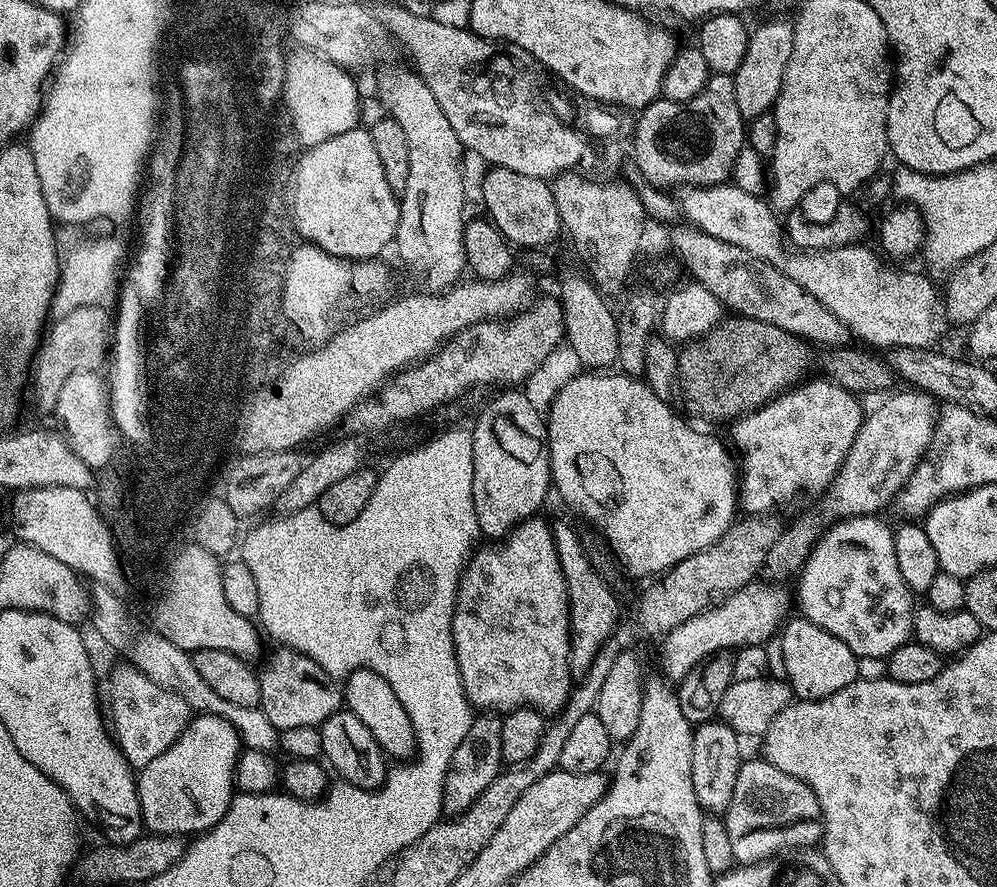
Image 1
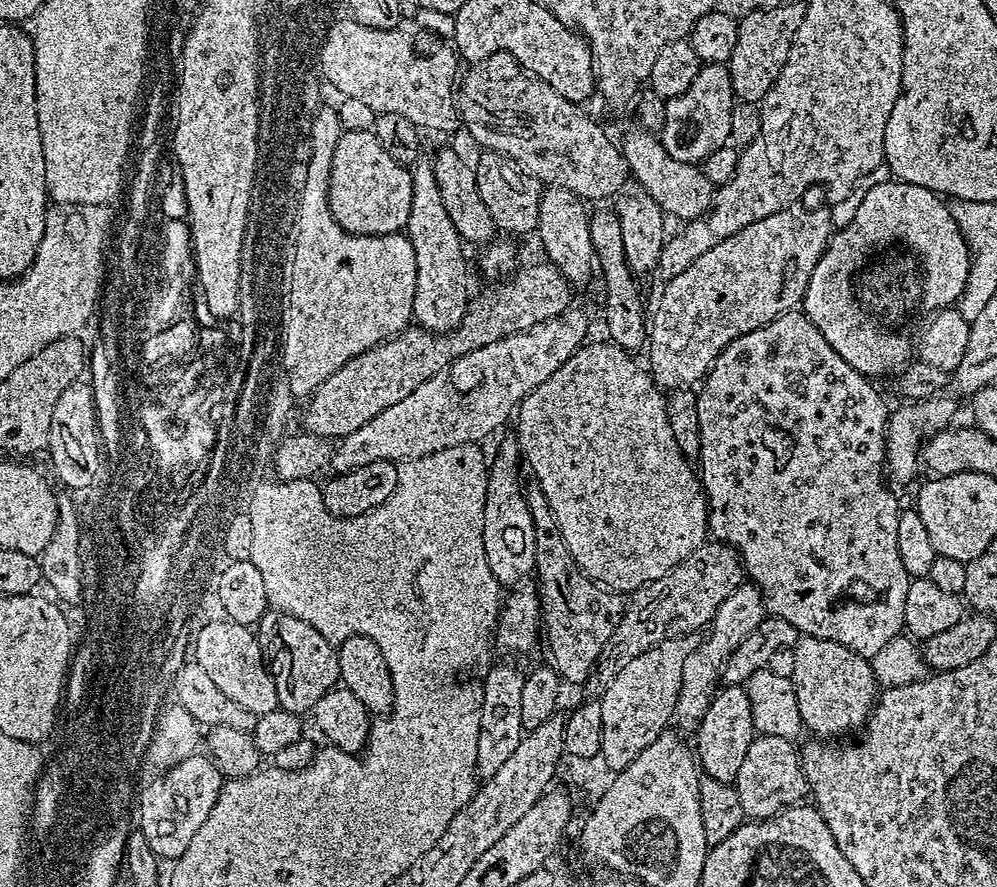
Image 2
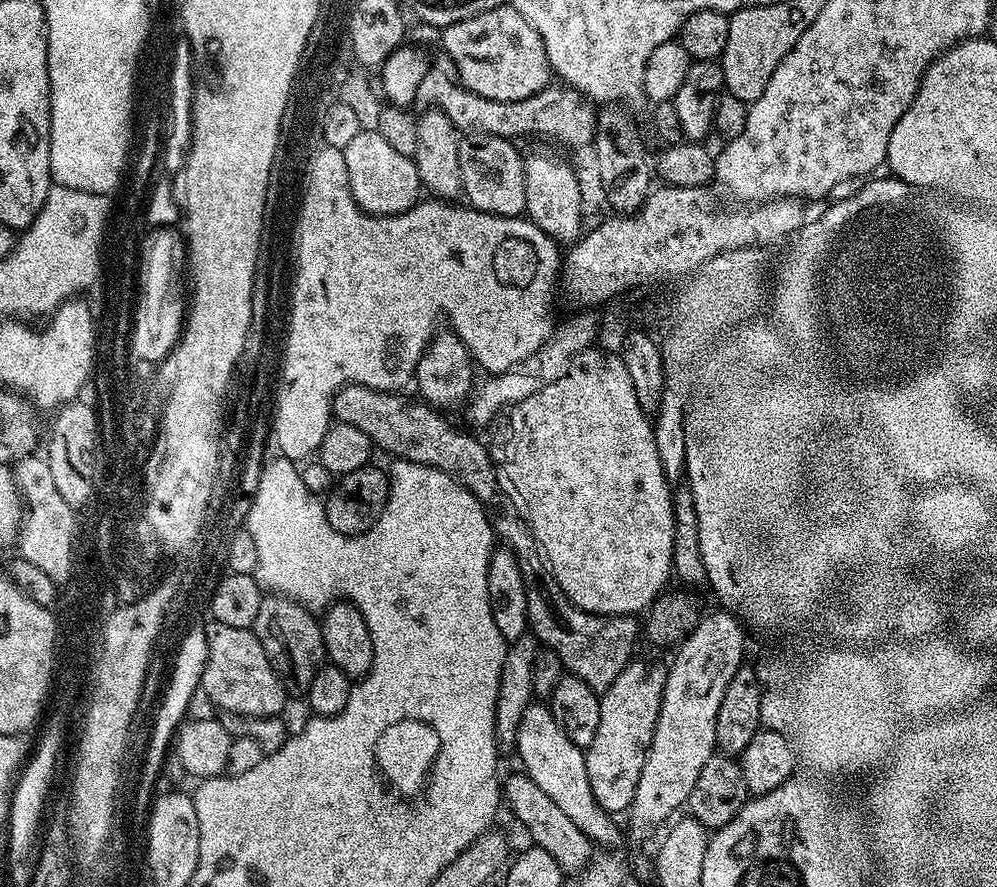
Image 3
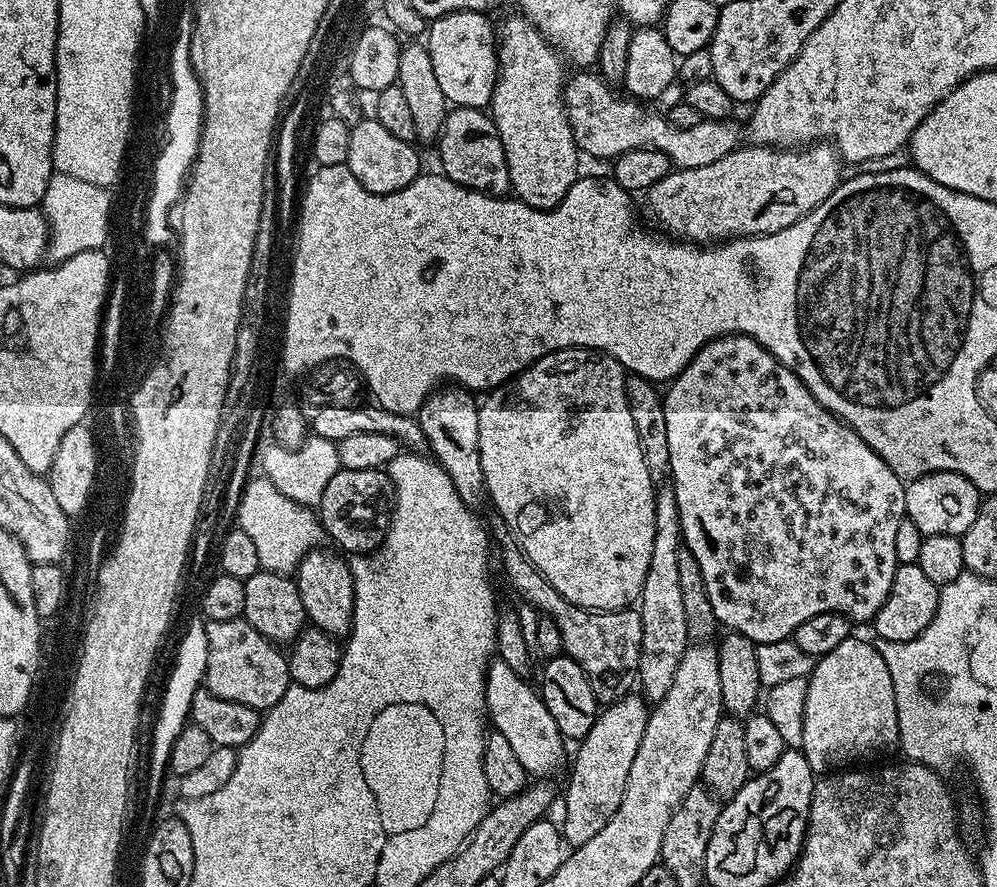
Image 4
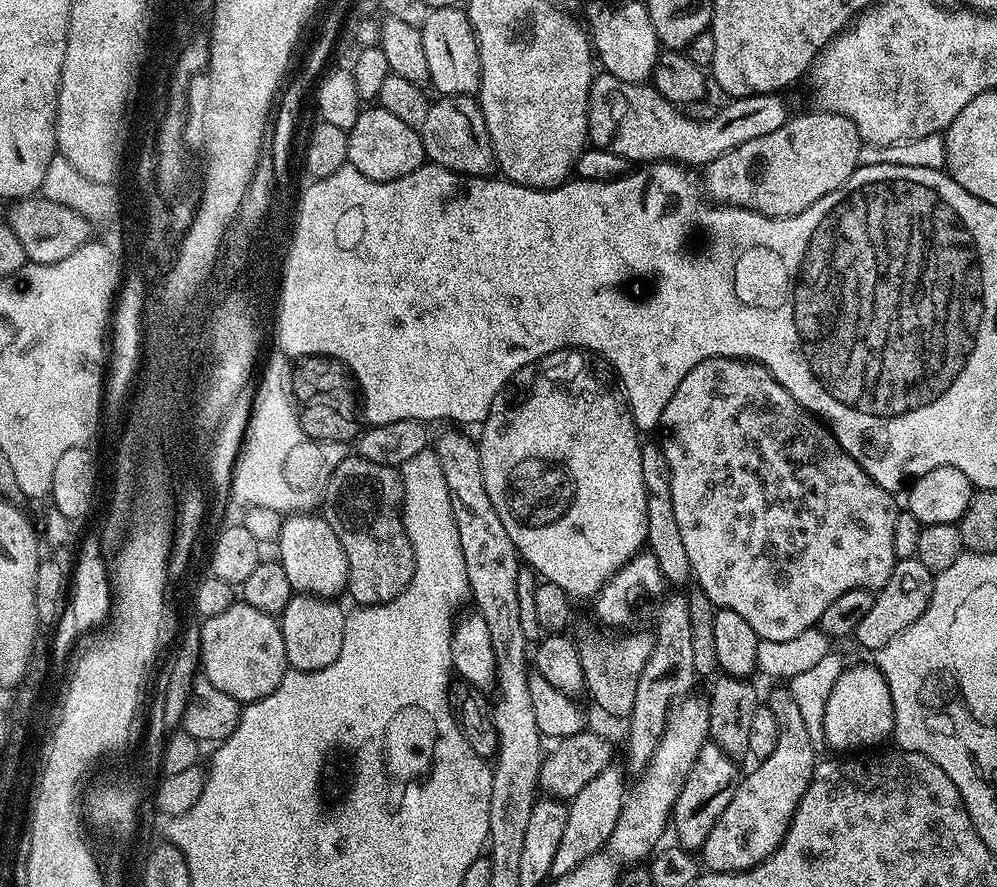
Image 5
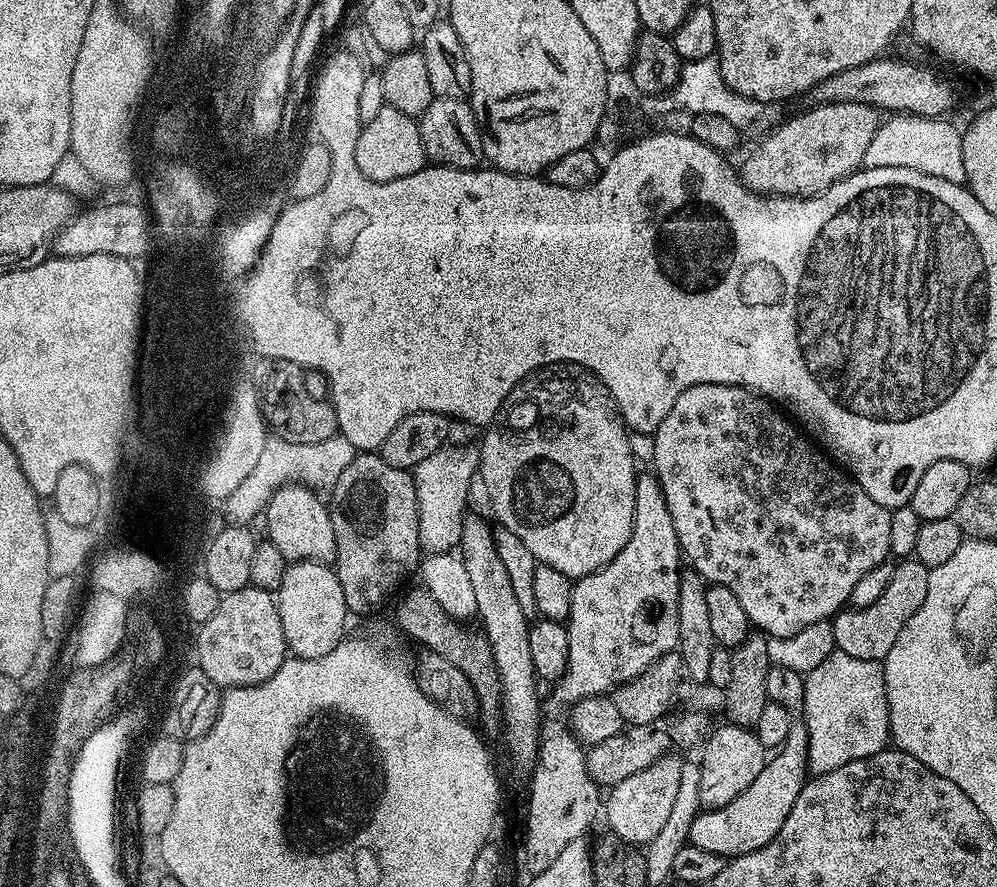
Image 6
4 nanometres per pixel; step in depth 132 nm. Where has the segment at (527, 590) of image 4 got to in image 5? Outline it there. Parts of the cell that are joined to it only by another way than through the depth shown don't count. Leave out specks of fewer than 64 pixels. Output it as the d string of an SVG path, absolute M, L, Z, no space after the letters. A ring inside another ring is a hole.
M651 631L636 632L633 636L624 636L621 640L595 640L588 636L579 641L580 657L582 658L582 670L584 671L584 682L587 695L592 695L592 700L608 716L621 716L627 718L634 710L634 694L638 691L638 678L642 678L642 670L652 653L652 642L654 636Z

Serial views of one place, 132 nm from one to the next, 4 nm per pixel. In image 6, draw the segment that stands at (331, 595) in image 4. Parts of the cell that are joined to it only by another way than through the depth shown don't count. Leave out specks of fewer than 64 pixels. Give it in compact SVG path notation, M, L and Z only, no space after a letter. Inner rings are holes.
M287 483L273 491L267 499L267 539L282 550L285 561L319 560L332 562L336 559L334 526L328 513L328 505L315 491L300 483Z

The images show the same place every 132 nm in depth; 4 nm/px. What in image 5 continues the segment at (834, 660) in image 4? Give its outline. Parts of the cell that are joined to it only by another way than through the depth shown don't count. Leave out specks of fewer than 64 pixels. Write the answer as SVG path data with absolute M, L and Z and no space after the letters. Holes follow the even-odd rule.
M868 664L845 667L838 682L834 682L834 690L830 690L830 698L826 702L824 744L837 748L840 754L847 753L844 752L847 748L871 749L883 745L880 743L892 736L894 702L890 698L890 686L879 668Z

